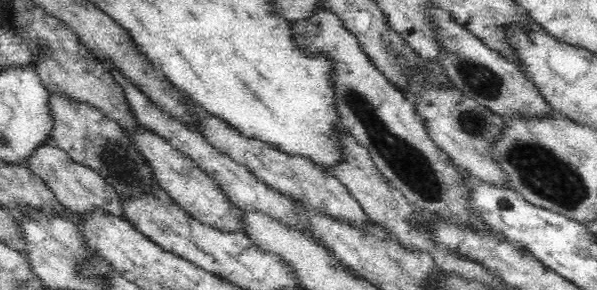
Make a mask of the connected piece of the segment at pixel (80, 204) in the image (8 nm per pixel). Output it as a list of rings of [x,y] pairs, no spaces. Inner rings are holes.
[[[50,140],[40,143],[28,157],[26,164],[50,190],[55,193],[62,206],[72,209],[74,214],[92,212],[94,208],[106,209],[110,214],[122,218],[123,202],[118,192],[97,171],[91,167],[74,161],[63,149],[51,143]]]

